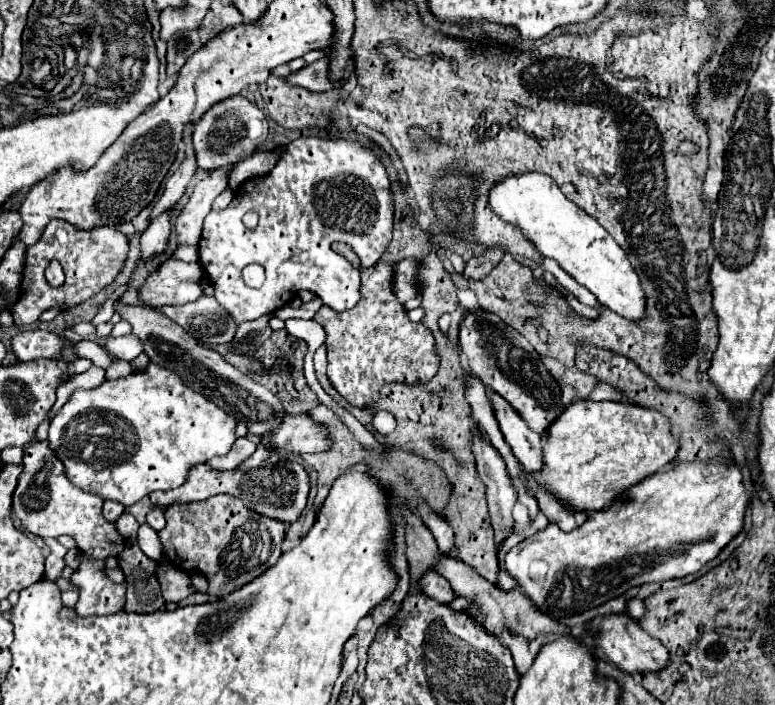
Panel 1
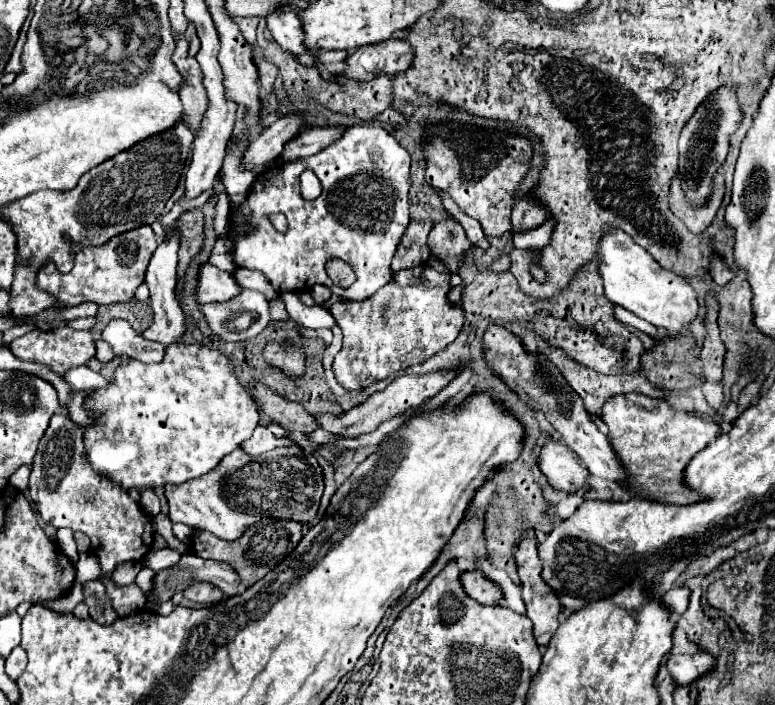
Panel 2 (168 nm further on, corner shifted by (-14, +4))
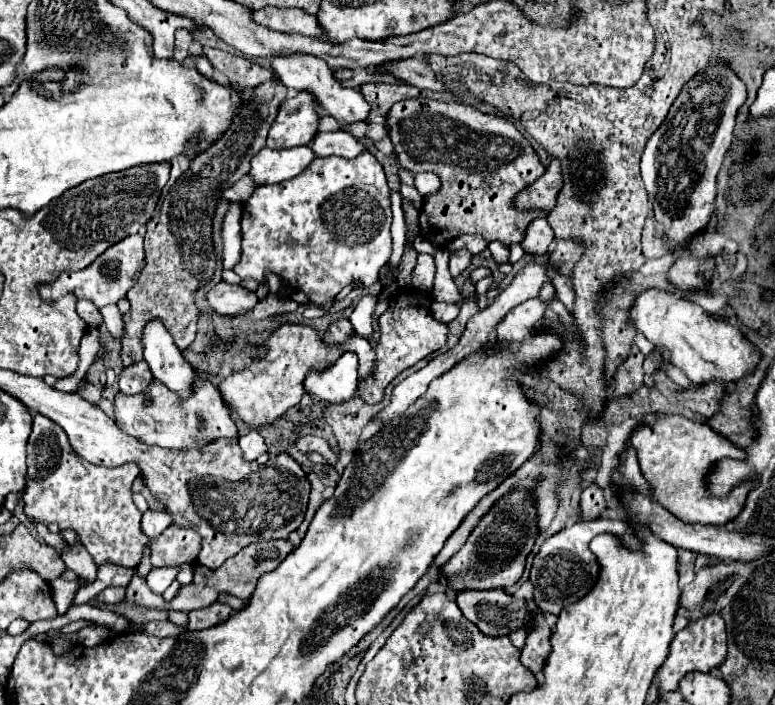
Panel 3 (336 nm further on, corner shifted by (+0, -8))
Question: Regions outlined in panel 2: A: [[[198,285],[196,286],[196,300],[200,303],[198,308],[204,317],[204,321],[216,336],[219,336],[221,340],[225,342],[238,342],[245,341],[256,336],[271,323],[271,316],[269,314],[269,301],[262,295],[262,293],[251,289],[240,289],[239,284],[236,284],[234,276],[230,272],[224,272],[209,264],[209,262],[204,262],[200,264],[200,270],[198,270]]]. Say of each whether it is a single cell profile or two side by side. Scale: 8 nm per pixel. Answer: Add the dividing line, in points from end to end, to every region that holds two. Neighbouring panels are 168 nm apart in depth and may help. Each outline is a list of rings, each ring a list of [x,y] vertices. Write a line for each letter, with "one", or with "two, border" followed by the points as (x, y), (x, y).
A: two, border (241, 289), (231, 298), (200, 303)

